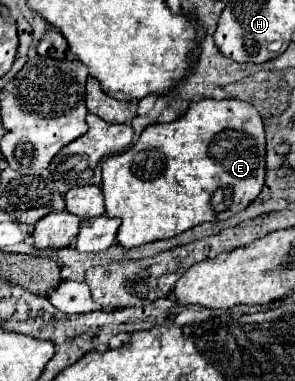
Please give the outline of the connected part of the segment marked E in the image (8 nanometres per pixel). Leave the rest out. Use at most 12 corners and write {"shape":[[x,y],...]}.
{"shape":[[200,99],[102,163],[126,249],[246,209],[264,125]]}

